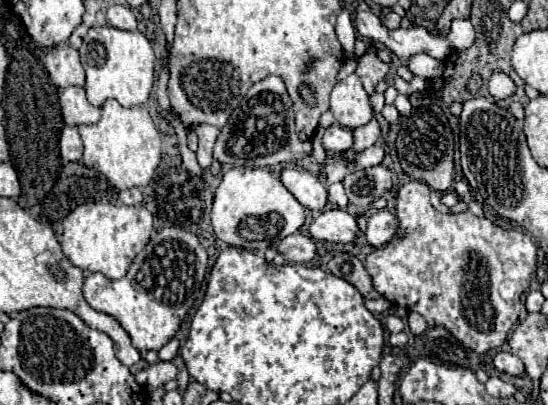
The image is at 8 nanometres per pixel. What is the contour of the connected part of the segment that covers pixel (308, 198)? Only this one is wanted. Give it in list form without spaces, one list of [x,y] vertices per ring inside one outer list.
[[[287,167],[281,171],[281,183],[293,193],[293,197],[313,213],[321,213],[327,205],[327,187],[315,175],[305,169]]]

